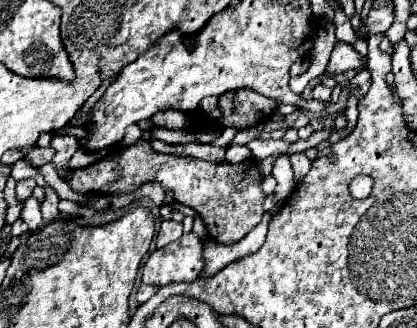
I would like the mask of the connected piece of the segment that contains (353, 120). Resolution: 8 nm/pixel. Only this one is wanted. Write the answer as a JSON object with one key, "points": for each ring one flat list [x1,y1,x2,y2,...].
{"points":[[350,96,347,101,345,115,347,117,348,124,343,130,350,132,355,128,358,118,358,99,354,96]]}

